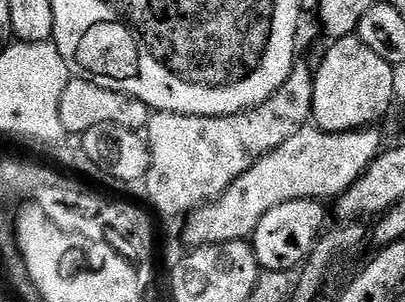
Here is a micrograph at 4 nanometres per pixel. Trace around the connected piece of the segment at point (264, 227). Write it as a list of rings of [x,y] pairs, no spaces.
[[[299,198],[286,204],[278,204],[278,208],[270,208],[270,212],[266,212],[262,220],[258,220],[258,228],[253,232],[250,241],[254,256],[258,256],[261,271],[295,271],[303,267],[325,229],[324,206],[323,201],[314,198]]]

